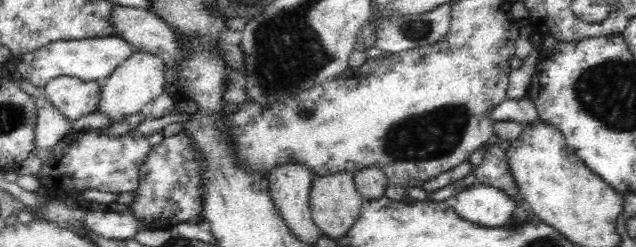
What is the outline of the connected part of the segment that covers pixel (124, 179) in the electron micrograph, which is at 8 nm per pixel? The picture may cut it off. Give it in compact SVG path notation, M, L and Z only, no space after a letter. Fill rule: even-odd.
M103 129L81 130L76 140L63 140L53 149L40 149L36 156L42 161L42 168L35 174L41 187L48 194L48 201L66 201L93 188L101 192L135 192L137 187L137 164L148 156L152 147L141 133L125 133L115 138L103 134ZM55 151L55 157L52 157Z

